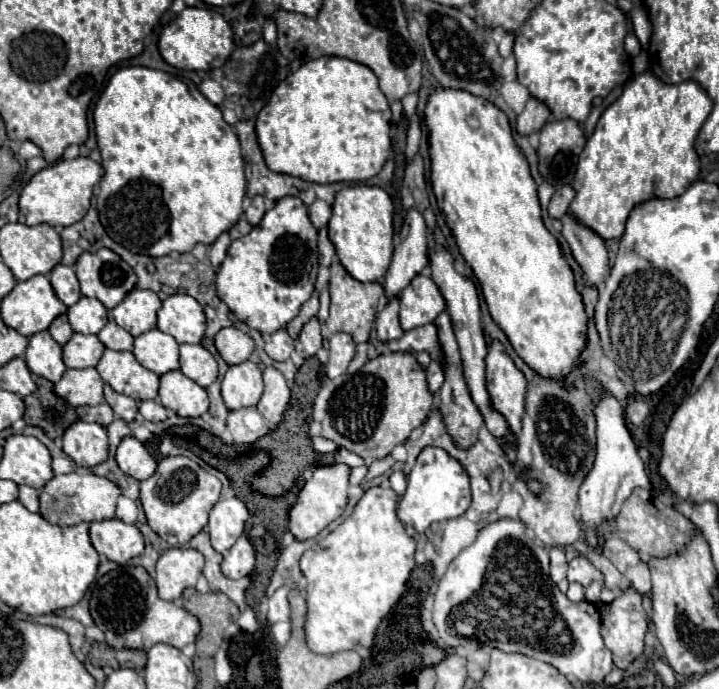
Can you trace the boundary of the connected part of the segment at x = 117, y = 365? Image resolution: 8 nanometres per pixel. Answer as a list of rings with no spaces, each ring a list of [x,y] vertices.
[[[105,350],[101,362],[97,364],[101,378],[119,394],[131,396],[135,400],[157,398],[159,376],[143,368],[133,352],[115,352]]]

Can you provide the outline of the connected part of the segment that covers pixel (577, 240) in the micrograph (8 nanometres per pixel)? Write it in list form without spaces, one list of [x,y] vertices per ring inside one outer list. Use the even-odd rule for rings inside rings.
[[[569,212],[561,216],[561,224],[563,224],[561,234],[569,242],[575,260],[581,264],[587,282],[591,282],[591,286],[601,286],[609,266],[605,240],[595,230],[581,224]]]

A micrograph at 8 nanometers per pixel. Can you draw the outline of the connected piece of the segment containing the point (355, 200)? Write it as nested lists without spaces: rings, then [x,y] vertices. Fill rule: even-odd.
[[[349,186],[343,188],[335,196],[333,204],[333,216],[329,220],[329,238],[337,250],[337,256],[345,270],[359,282],[377,282],[385,276],[391,264],[391,254],[393,254],[393,202],[389,194],[383,188],[377,186]]]

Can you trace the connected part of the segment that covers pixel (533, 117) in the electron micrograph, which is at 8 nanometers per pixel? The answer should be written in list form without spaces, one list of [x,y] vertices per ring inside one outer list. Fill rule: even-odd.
[[[531,96],[529,102],[525,104],[523,112],[517,116],[517,132],[527,136],[533,130],[541,130],[543,122],[547,122],[549,116],[551,116],[551,110],[547,108],[547,104]]]

